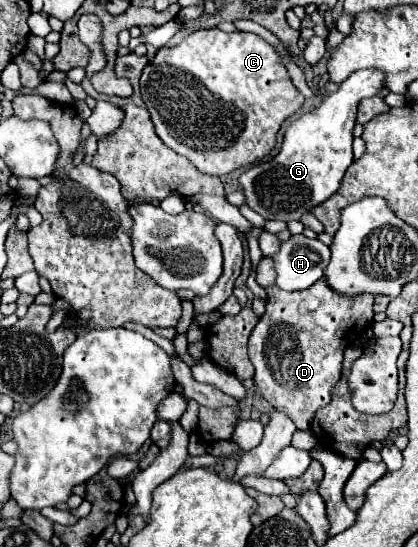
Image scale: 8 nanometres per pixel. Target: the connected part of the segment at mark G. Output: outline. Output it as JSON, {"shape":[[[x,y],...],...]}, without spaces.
{"shape":[[[356,71],[340,85],[338,91],[330,93],[320,107],[294,119],[284,133],[280,153],[266,163],[252,165],[240,175],[240,187],[246,195],[246,205],[250,205],[264,219],[300,221],[306,211],[334,195],[346,169],[354,161],[352,129],[356,123],[356,107],[362,99],[374,97],[382,89],[384,71]]]}

